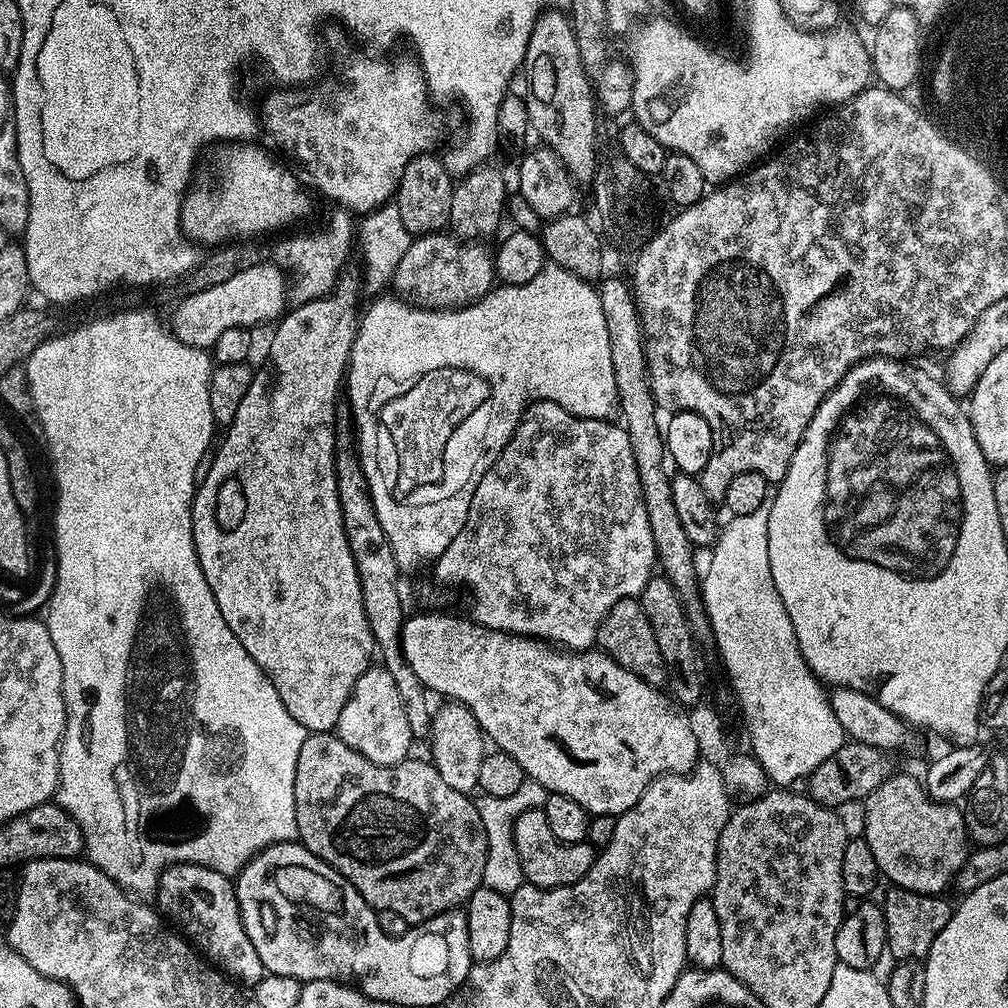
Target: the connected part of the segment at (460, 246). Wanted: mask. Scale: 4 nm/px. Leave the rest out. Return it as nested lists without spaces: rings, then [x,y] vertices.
[[[444,230],[417,235],[397,266],[395,291],[406,294],[411,303],[426,308],[464,308],[478,302],[492,291],[496,280],[494,252],[486,245],[459,239]]]

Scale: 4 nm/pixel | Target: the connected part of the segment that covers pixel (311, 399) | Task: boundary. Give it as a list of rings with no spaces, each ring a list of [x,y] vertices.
[[[349,270],[341,271],[338,286],[328,295],[311,300],[305,304],[296,304],[293,312],[289,311],[275,325],[276,333],[272,336],[272,345],[268,348],[268,360],[272,365],[257,371],[250,382],[250,390],[246,390],[246,398],[242,398],[242,406],[238,406],[238,414],[232,423],[227,425],[224,441],[215,449],[216,457],[207,465],[203,473],[204,481],[197,483],[192,497],[192,537],[198,554],[198,562],[202,566],[202,574],[218,602],[218,610],[222,610],[222,618],[226,618],[226,626],[234,630],[238,642],[246,648],[246,654],[258,662],[258,666],[268,676],[268,681],[278,690],[278,698],[290,710],[309,733],[332,732],[338,722],[338,714],[342,714],[342,706],[350,698],[354,682],[370,667],[377,651],[376,639],[370,630],[370,622],[366,618],[366,606],[362,602],[362,582],[358,574],[358,566],[354,562],[354,554],[350,554],[350,546],[344,529],[342,506],[338,498],[338,482],[336,481],[336,399],[342,396],[342,381],[348,370],[348,356],[352,352],[352,343],[356,337],[358,309],[361,307],[360,296],[362,280]]]

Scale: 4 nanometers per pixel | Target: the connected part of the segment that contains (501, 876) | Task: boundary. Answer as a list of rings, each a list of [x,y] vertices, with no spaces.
[[[526,778],[521,786],[518,786],[518,790],[514,794],[507,795],[506,798],[481,795],[477,799],[476,809],[487,830],[486,864],[483,866],[482,878],[485,887],[511,896],[524,883],[519,856],[516,855],[516,847],[513,844],[512,825],[528,808],[543,807],[547,793],[547,789],[541,783]]]

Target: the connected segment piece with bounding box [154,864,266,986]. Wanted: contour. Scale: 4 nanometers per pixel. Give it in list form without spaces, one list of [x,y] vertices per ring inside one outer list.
[[[170,864],[156,883],[154,900],[159,911],[225,976],[244,986],[255,986],[265,976],[262,958],[242,926],[236,889],[229,877],[201,864]]]

